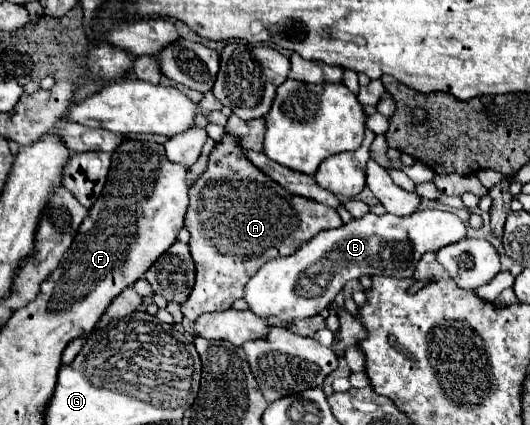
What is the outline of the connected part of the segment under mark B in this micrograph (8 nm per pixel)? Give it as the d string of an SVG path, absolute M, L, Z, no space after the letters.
M416 210L410 216L366 214L352 218L334 230L322 230L304 242L294 254L266 262L246 286L246 302L256 316L276 316L282 322L316 316L324 310L348 280L364 274L408 278L426 252L436 252L466 238L466 224L452 212Z

